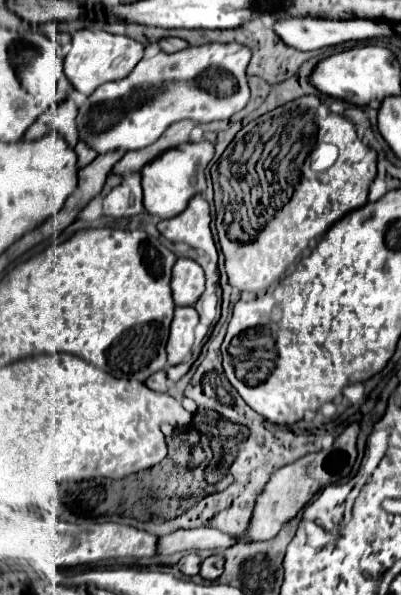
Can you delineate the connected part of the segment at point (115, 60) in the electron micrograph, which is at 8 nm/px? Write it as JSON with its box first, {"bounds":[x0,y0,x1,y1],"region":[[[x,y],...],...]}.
{"bounds":[65,30,145,96],"region":[[[77,30],[71,40],[71,50],[65,56],[65,76],[73,84],[73,88],[85,96],[89,96],[97,86],[109,80],[125,78],[135,64],[143,58],[145,46],[129,36],[109,34],[109,32],[93,32],[93,30]]]}

